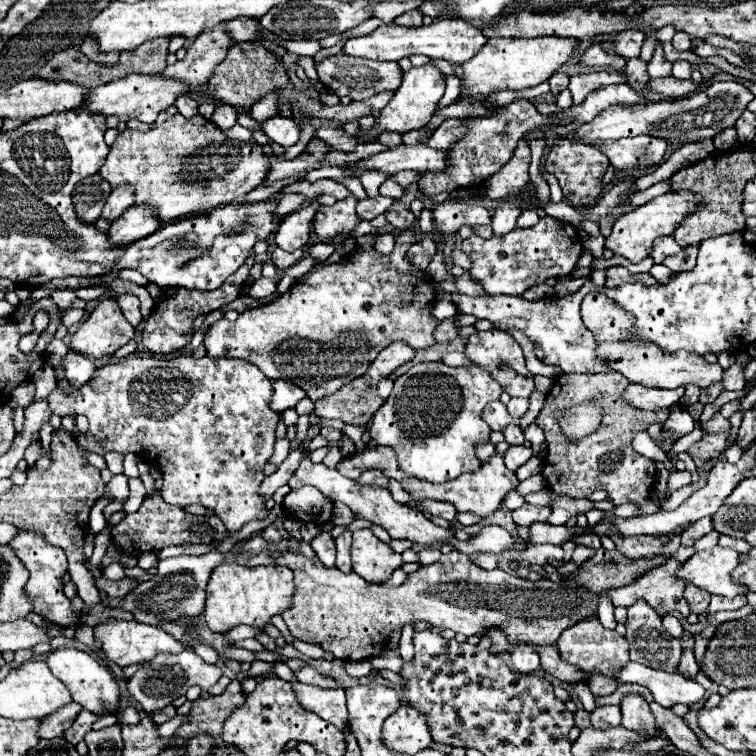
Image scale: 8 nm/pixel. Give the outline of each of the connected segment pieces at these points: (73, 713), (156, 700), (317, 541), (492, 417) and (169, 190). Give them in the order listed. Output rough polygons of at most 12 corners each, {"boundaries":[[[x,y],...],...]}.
{"boundaries":[[[69,702],[43,718],[39,738],[61,736],[81,712],[77,702]],[[193,650],[157,654],[127,688],[151,718],[185,696],[209,690],[221,668]],[[321,532],[311,540],[311,548],[325,562],[335,566],[335,540]],[[491,402],[483,420],[491,430],[519,424],[503,402]],[[201,116],[125,128],[99,174],[161,222],[241,202],[257,142]]]}

